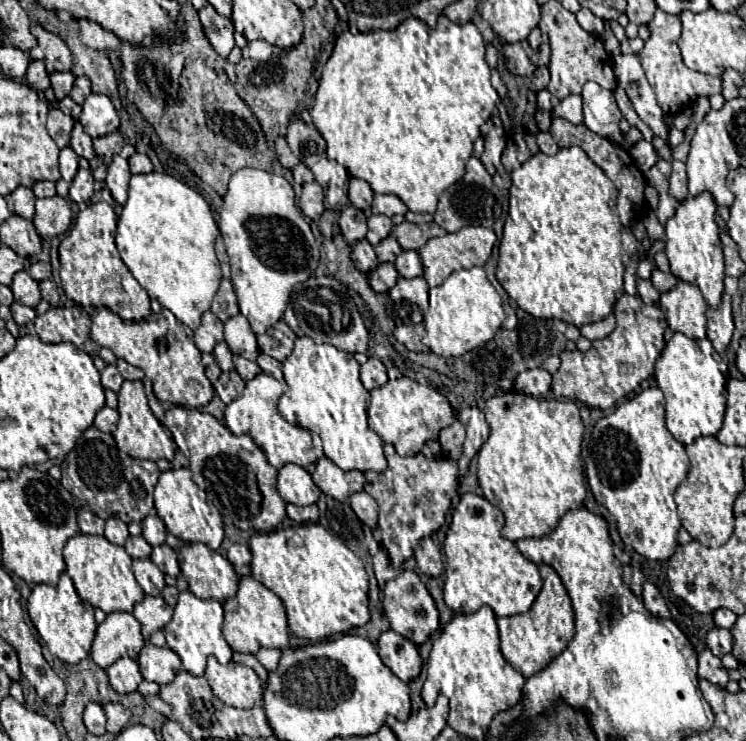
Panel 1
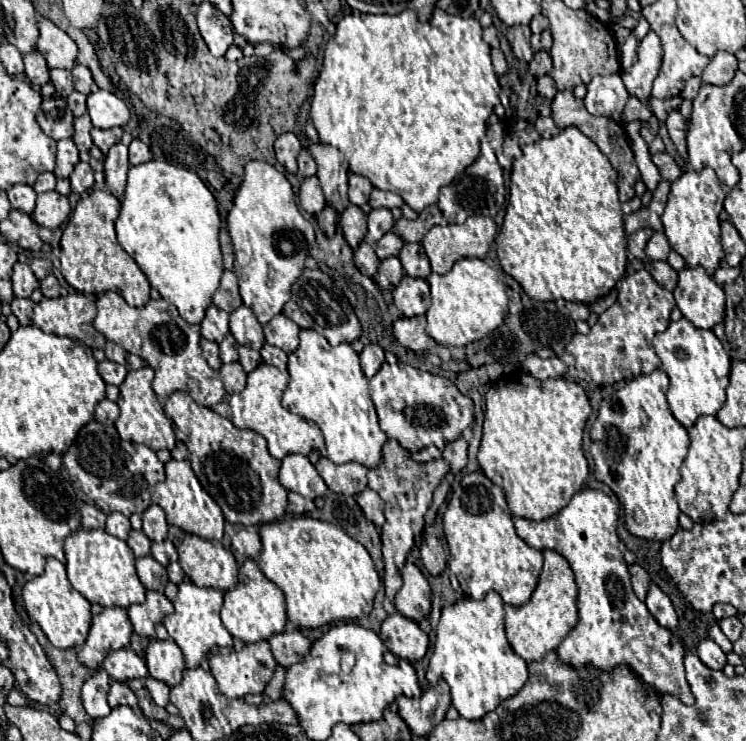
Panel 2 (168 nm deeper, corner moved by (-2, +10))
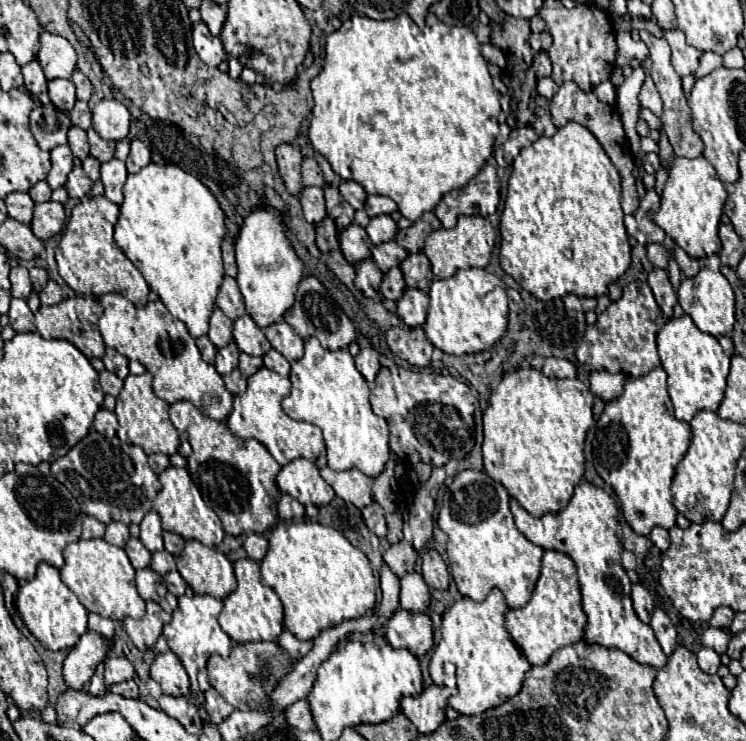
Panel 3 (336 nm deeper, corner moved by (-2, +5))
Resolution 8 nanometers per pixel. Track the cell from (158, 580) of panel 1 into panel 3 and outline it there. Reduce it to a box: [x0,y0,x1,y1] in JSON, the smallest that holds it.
[135,568,167,602]

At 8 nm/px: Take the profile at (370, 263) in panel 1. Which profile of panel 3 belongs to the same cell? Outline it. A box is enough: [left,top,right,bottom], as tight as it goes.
[355,258,383,298]

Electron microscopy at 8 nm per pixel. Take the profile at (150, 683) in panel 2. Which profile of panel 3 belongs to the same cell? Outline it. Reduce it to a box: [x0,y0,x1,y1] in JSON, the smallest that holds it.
[159,696,197,724]

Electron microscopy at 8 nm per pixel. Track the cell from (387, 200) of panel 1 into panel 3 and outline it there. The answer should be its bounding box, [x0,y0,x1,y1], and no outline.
[365,196,397,218]

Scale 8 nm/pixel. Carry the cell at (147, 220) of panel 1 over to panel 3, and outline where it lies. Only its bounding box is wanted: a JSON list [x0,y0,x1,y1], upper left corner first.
[115,164,225,338]

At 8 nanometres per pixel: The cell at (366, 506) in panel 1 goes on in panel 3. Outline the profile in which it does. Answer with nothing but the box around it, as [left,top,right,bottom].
[363,502,387,538]

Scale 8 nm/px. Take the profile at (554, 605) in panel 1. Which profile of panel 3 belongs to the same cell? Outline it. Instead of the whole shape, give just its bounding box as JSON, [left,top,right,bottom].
[505,550,587,666]

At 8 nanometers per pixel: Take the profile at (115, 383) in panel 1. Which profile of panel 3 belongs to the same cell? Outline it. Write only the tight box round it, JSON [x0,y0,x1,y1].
[99,370,123,396]

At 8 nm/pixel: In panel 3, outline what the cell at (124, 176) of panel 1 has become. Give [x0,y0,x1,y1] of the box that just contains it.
[101,158,127,204]

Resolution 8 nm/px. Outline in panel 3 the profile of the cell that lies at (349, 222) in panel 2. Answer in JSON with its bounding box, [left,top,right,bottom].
[339,222,371,264]

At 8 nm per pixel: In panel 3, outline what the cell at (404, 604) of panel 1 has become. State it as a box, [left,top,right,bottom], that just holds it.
[401,572,429,612]

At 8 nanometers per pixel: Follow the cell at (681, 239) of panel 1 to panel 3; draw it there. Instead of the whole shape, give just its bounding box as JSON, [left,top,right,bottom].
[655,156,727,258]

